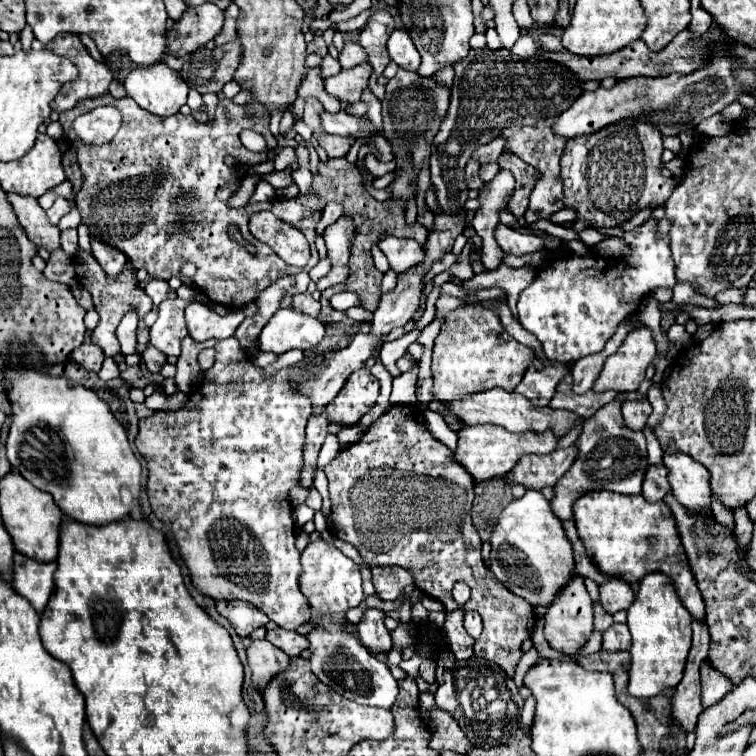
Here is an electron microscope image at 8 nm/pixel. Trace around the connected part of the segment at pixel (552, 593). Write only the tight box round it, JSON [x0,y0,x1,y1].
[491,490,575,606]

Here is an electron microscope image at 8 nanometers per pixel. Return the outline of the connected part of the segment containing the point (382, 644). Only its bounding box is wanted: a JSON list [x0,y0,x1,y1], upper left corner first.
[357,608,391,656]

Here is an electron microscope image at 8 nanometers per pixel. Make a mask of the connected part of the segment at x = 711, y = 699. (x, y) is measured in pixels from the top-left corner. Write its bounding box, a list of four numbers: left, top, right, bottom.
[701,662,733,706]

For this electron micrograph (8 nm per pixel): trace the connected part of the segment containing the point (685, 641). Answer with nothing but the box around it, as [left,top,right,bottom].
[627,572,691,698]

